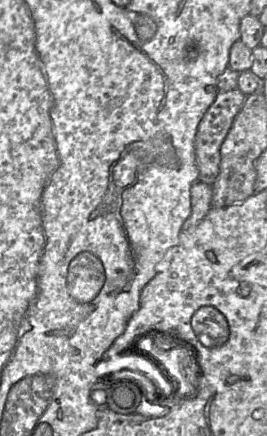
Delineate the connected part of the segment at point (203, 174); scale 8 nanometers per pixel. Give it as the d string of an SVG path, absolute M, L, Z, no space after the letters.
M238 88L220 92L201 119L195 136L198 179L213 185L220 171L221 145L240 111L246 95Z

